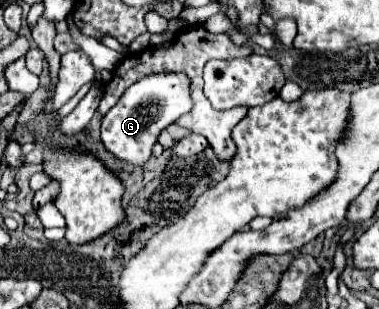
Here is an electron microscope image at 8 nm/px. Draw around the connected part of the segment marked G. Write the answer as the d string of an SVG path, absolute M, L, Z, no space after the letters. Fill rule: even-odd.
M158 74L146 76L132 84L118 104L102 120L102 142L108 152L118 160L132 166L144 166L152 156L152 146L160 130L174 120L174 114L190 110L190 80L182 74Z

